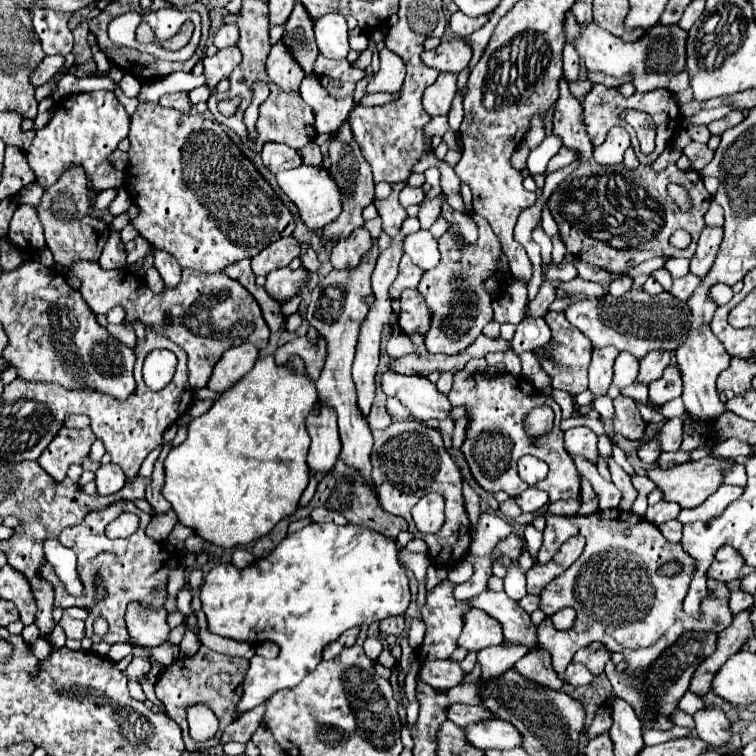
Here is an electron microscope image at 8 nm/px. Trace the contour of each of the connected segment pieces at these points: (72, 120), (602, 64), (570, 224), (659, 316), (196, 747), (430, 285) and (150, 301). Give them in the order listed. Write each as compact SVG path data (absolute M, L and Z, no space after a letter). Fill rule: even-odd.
M88 91L70 95L56 103L56 111L50 123L36 131L31 146L28 149L28 164L36 171L36 181L48 189L54 185L62 171L70 165L80 165L90 183L92 191L104 191L110 187L124 187L124 173L118 171L112 163L108 163L110 153L118 147L122 139L128 137L130 117L124 111L124 105L116 99L114 91Z
M568 13L566 15L566 35L568 35L568 41L574 43L580 57L584 59L588 71L600 71L600 73L606 73L606 75L612 75L612 77L630 75L630 81L632 81L632 85L636 87L638 93L654 91L658 87L668 89L670 79L676 73L686 71L686 39L688 39L688 31L684 31L678 23L674 23L674 25L656 23L654 27L650 27L644 33L642 39L626 43L626 41L610 35L608 31L600 29L594 23L582 29L574 21L572 13Z
M566 77L560 79L558 83L560 87L560 99L556 101L554 105L554 133L558 137L562 137L562 143L566 147L572 147L572 149L578 149L582 153L582 159L586 161L582 167L578 167L578 171L574 171L574 175L566 177L558 187L556 191L552 193L552 197L548 199L548 207L558 223L558 229L560 229L560 235L562 235L562 241L568 249L568 253L572 253L574 257L582 259L584 263L592 265L592 267L598 267L598 269L604 269L608 273L616 273L616 275L624 275L628 273L632 267L640 265L642 261L646 259L652 259L652 257L658 257L658 255L668 255L668 257L692 257L694 251L696 251L696 243L698 243L698 237L700 237L700 231L704 227L704 213L708 211L710 203L712 203L712 195L706 191L704 183L702 183L702 175L696 173L696 171L682 171L678 169L676 165L670 165L666 167L664 171L656 173L652 171L648 165L638 165L636 169L628 169L626 165L598 165L590 159L590 137L586 135L586 123L582 119L582 103L570 93L568 89L568 81ZM668 183L680 183L688 189L690 195L694 195L694 209L688 211L688 213L682 213L678 209L678 205L668 197L666 193L666 185ZM678 231L688 231L692 241L686 249L676 249L670 245L670 237Z
M634 283L624 297L606 297L602 303L598 299L586 299L570 305L564 313L566 319L592 341L594 347L612 345L618 351L628 351L638 359L654 349L676 351L686 341L692 323L686 301L678 301L666 291L660 295L646 295L640 283Z
M202 645L196 655L184 657L184 659L176 659L160 675L158 683L154 685L156 697L164 703L166 713L180 725L182 737L184 737L184 743L186 743L188 751L202 751L202 749L218 745L218 739L222 737L222 731L234 721L236 703L240 701L240 697L234 693L234 687L244 681L246 671L248 671L248 659L244 659L244 657L228 657L228 655L216 653L216 651L212 651L212 649L208 649L208 647ZM196 703L202 703L202 705L210 707L219 721L219 729L216 735L212 739L202 743L196 743L190 737L190 733L188 733L188 721L186 721L186 709L192 707L192 705L196 705Z
M472 215L472 219L478 225L478 241L466 243L454 231L444 233L438 239L442 261L436 269L424 271L418 285L426 307L430 307L430 331L426 333L428 353L456 355L474 343L484 325L492 321L492 301L484 283L500 269L502 249L498 247L498 237L490 231L490 223L478 215Z
M80 261L72 271L82 281L80 293L96 315L104 315L112 307L122 307L126 313L124 327L134 329L134 323L138 321L142 327L150 327L182 347L188 355L188 383L192 389L202 389L208 383L212 367L230 347L254 343L262 351L268 343L270 331L256 299L226 273L210 275L196 269L182 269L178 287L154 293L146 281L130 269L104 271L98 263Z

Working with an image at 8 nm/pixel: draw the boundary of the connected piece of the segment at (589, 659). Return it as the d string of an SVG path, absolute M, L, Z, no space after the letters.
M580 649L576 655L574 655L574 663L582 663L586 665L594 675L600 675L604 673L604 663L610 659L610 653L606 651L598 651L598 653L590 653L588 649Z

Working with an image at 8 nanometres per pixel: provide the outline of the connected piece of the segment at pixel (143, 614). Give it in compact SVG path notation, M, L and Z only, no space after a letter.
M138 603L128 605L126 611L126 625L132 637L132 643L144 645L144 647L156 647L166 643L166 635L170 633L170 627L166 623L166 609L144 609Z

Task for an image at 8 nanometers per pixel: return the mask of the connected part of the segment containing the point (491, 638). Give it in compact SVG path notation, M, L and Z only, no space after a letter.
M472 609L464 617L464 629L460 633L458 645L468 651L480 651L490 645L502 645L502 625L496 619L490 619L484 611Z

